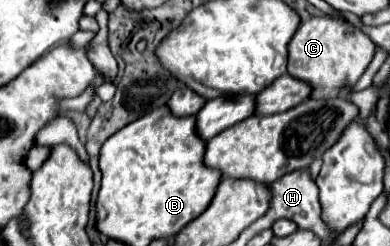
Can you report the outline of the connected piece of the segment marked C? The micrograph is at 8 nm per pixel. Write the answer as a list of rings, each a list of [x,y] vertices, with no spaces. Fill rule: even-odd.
[[[310,18],[300,24],[288,42],[288,74],[312,86],[312,100],[332,100],[344,96],[350,84],[356,84],[374,56],[374,42],[350,22],[336,18]]]

